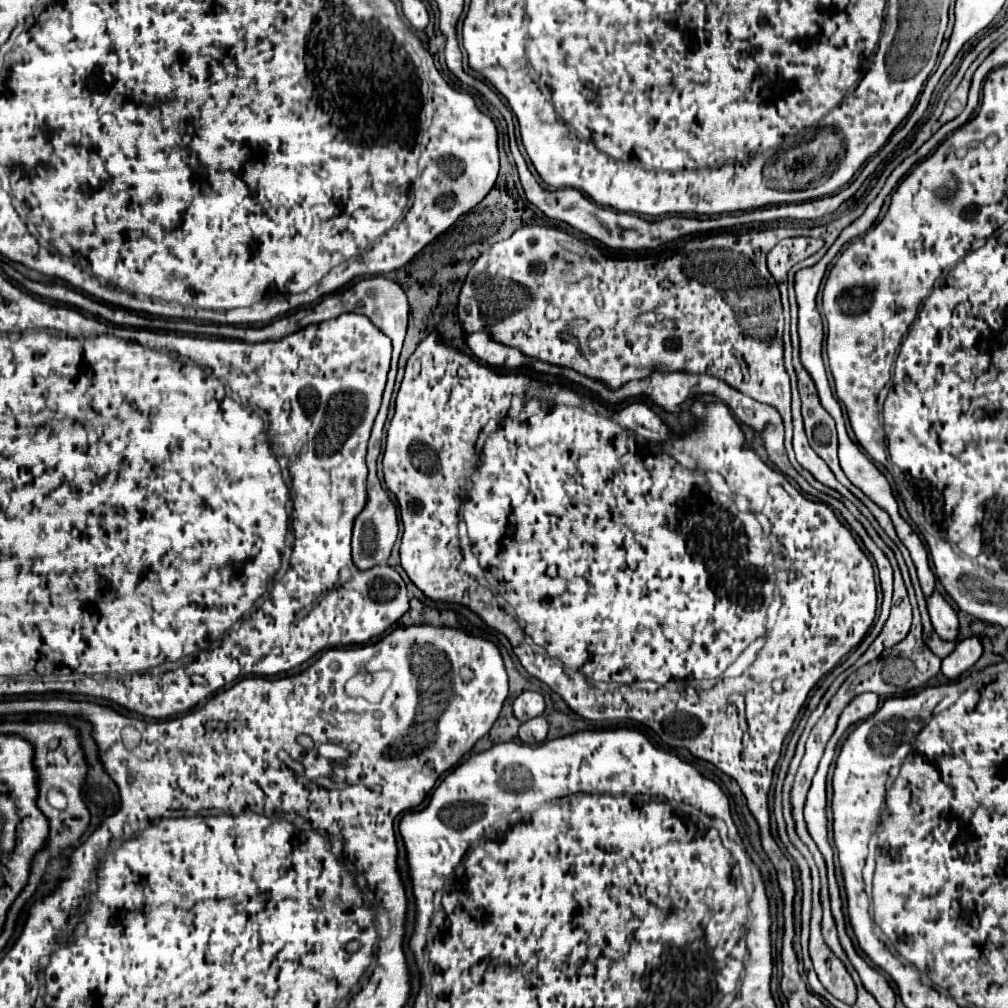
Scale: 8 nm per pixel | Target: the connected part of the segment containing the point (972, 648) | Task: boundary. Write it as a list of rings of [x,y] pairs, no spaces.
[[[976,637],[964,639],[956,643],[956,649],[942,659],[942,673],[948,679],[960,677],[966,669],[970,669],[982,655],[982,645]]]

